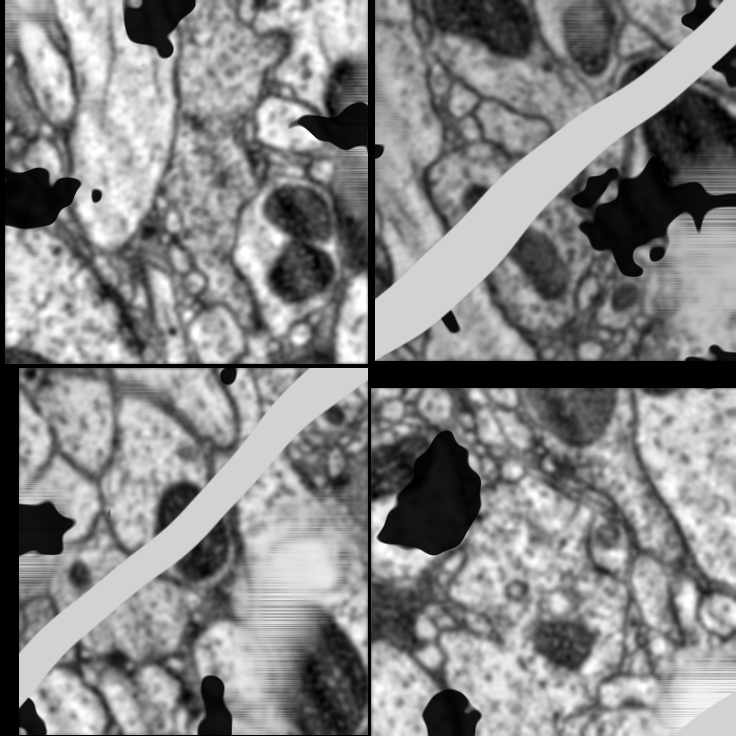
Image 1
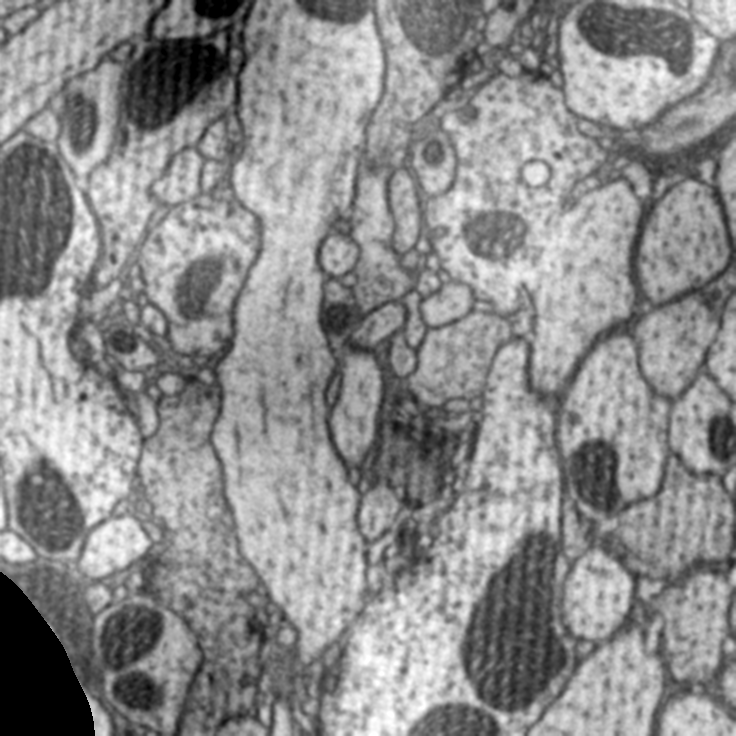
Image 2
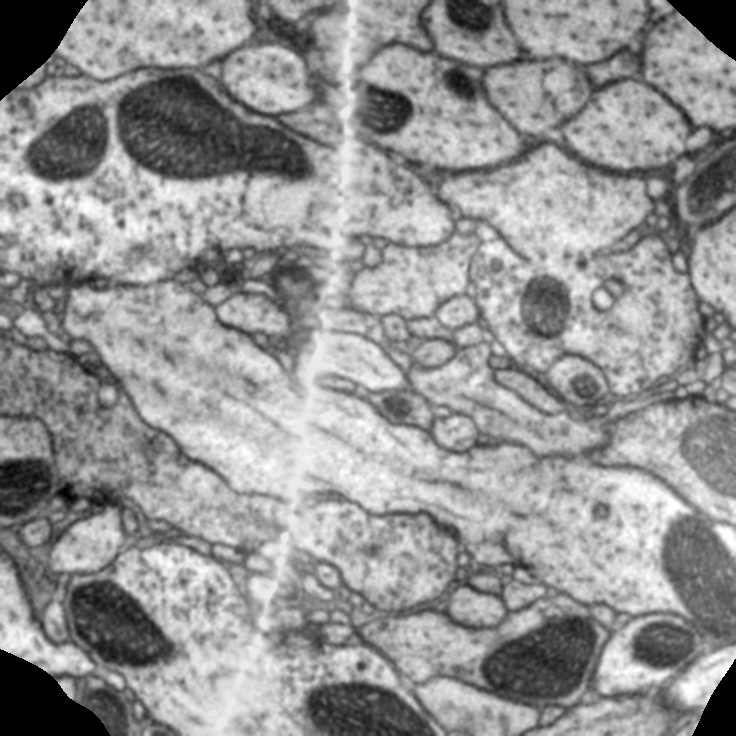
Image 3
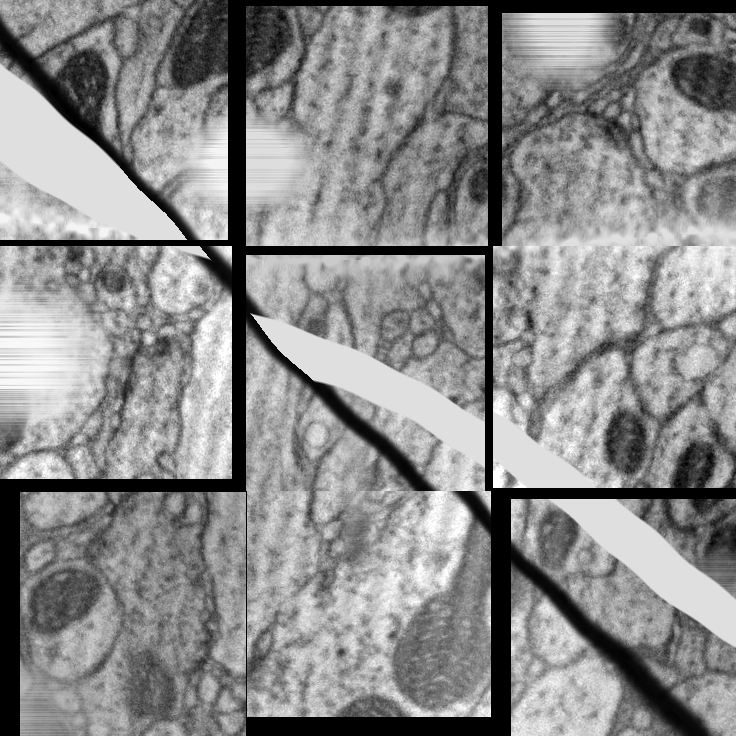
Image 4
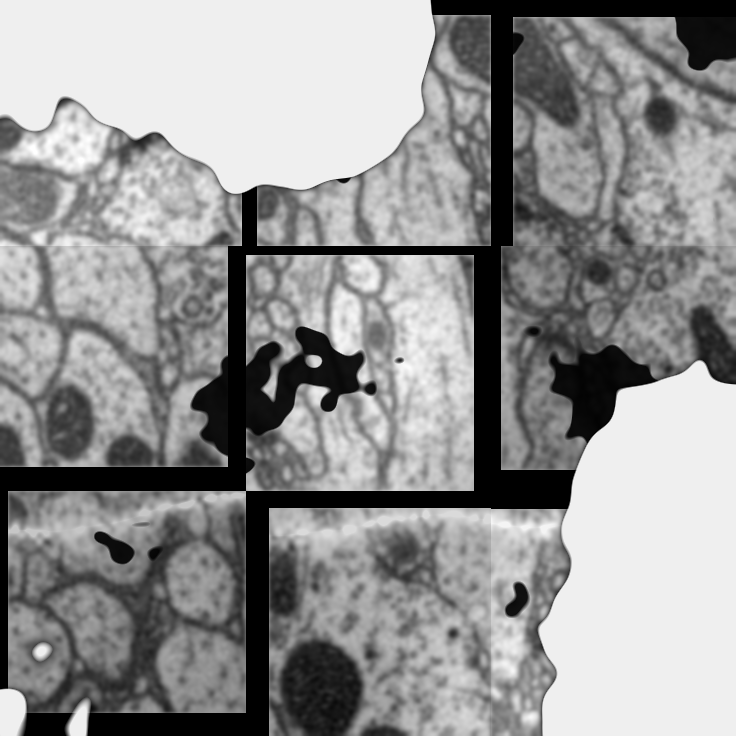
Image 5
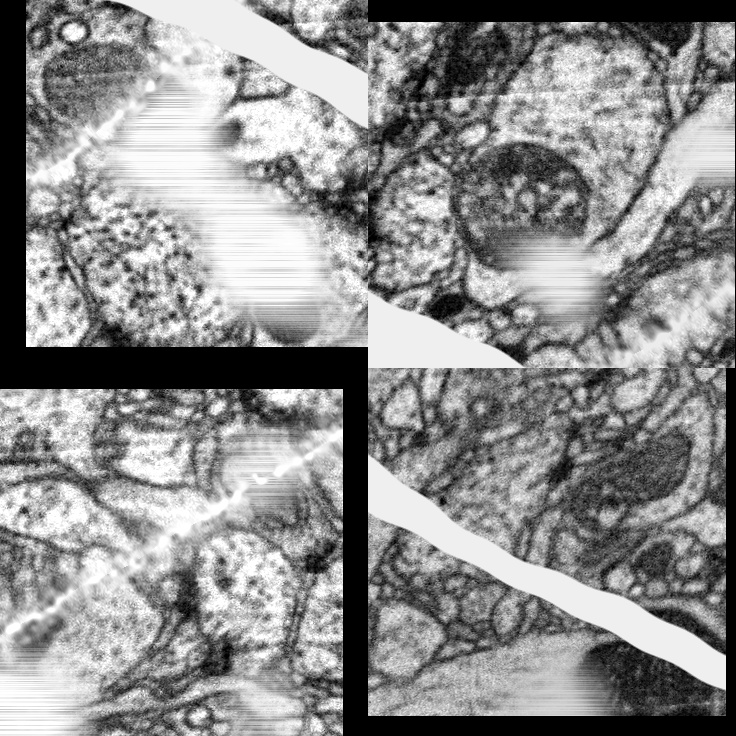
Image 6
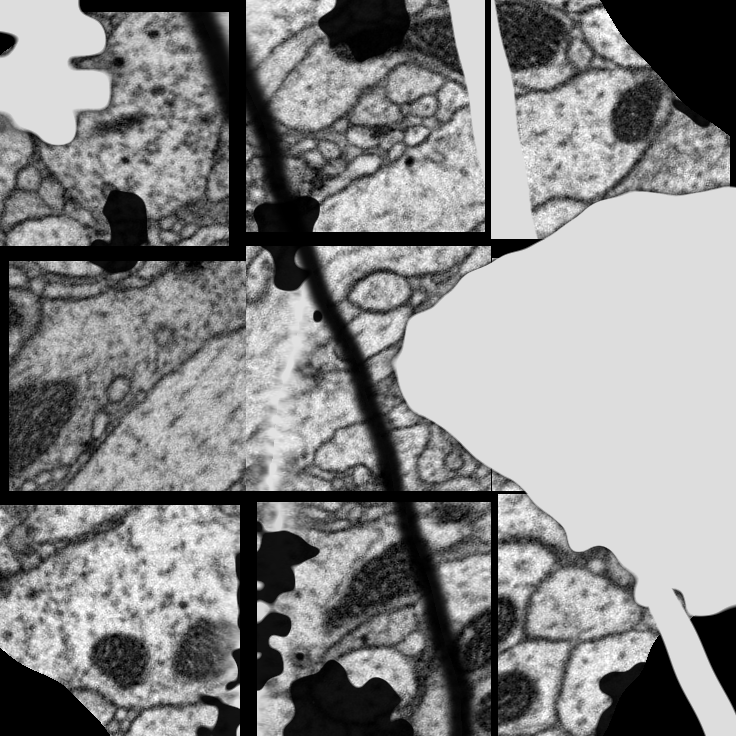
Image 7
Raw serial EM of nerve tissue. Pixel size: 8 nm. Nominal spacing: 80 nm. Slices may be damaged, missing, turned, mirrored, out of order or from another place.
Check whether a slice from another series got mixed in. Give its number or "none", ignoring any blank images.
6

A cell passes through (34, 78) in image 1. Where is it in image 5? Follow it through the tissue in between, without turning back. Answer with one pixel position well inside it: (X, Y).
(345, 310)

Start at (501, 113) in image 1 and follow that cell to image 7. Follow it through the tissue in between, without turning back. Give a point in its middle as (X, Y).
(407, 83)

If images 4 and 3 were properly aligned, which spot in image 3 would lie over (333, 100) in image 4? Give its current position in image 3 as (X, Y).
(561, 552)

